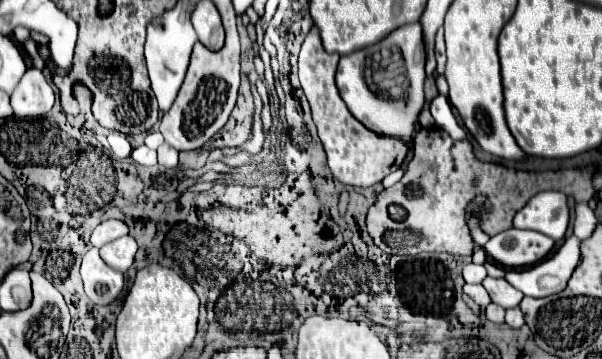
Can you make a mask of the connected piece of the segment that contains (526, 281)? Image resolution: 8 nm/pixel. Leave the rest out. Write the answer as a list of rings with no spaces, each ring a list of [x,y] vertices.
[[[571,235],[551,257],[527,269],[507,269],[505,279],[529,297],[555,295],[567,287],[567,281],[579,263],[579,245],[581,241]]]

